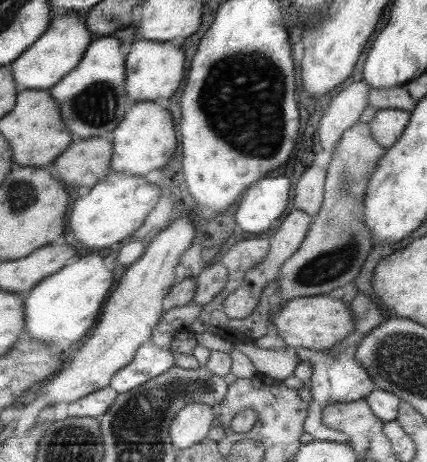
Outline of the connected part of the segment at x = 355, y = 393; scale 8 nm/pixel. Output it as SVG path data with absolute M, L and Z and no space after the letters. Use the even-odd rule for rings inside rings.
M357 345L347 347L342 353L333 355L331 350L316 351L299 347L296 349L300 362L310 362L313 367L313 374L309 379L312 392L310 409L304 422L306 433L310 433L318 441L333 441L338 443L350 444L349 435L344 432L334 431L322 423L322 408L328 407L333 403L352 402L365 399L365 397L375 389L375 382L366 373L366 369L355 360Z

